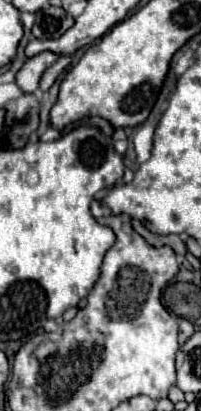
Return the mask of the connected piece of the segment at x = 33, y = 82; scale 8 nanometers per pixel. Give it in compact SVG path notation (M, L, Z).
M38 53L36 57L30 57L22 69L16 73L16 85L24 91L24 93L34 93L38 89L40 77L42 73L56 61L58 57L54 53Z

